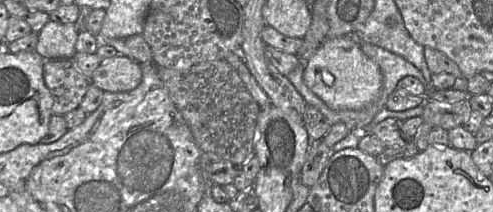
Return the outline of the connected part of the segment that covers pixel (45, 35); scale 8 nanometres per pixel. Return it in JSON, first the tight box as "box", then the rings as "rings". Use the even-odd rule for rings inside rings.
{"box":[35,20,78,60],"rings":[[[50,20],[38,33],[35,50],[45,60],[71,59],[76,53],[78,34],[75,24],[59,24]]]}

